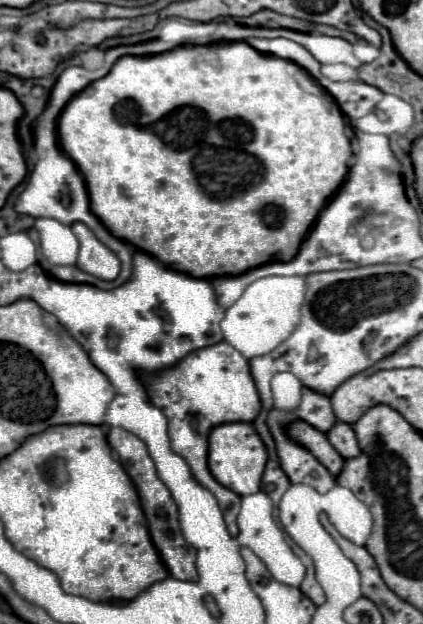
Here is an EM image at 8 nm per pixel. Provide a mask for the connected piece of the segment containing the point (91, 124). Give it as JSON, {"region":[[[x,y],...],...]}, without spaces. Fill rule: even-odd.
{"region":[[[220,41],[210,45],[186,45],[158,55],[126,55],[120,57],[110,73],[98,81],[92,81],[86,89],[76,93],[60,113],[58,119],[58,141],[66,155],[76,163],[86,179],[90,193],[90,207],[110,233],[126,243],[136,245],[140,251],[154,255],[164,265],[188,273],[192,277],[218,277],[218,275],[240,275],[252,267],[268,261],[290,261],[316,215],[324,203],[342,185],[348,173],[348,159],[352,157],[350,139],[344,133],[344,117],[334,97],[324,91],[306,69],[294,61],[264,55],[250,47],[246,41]]]}

